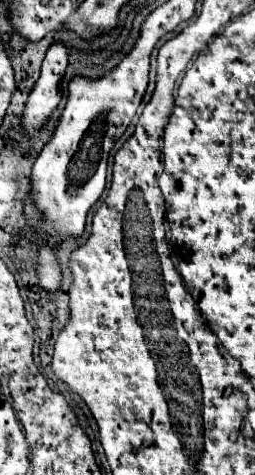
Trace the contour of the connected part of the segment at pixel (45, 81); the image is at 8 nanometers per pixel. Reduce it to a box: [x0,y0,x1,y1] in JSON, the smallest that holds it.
[22,41,68,135]

